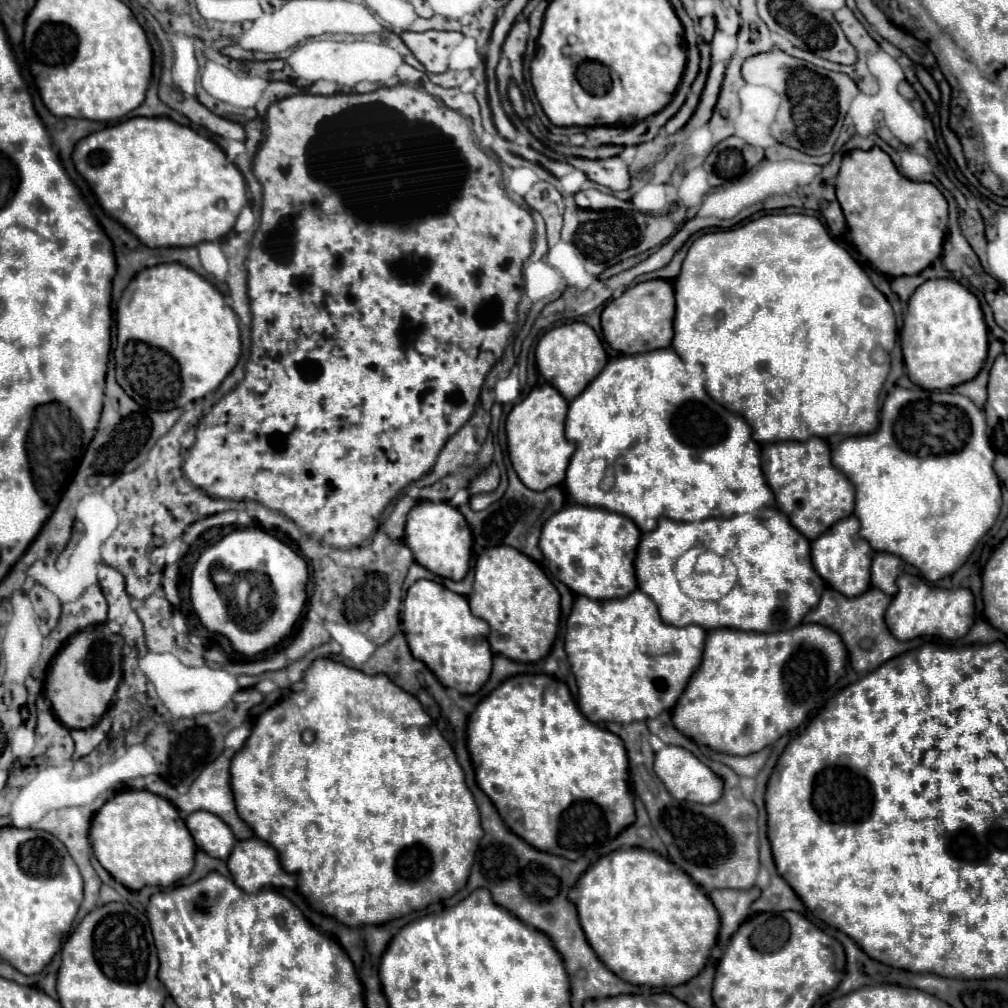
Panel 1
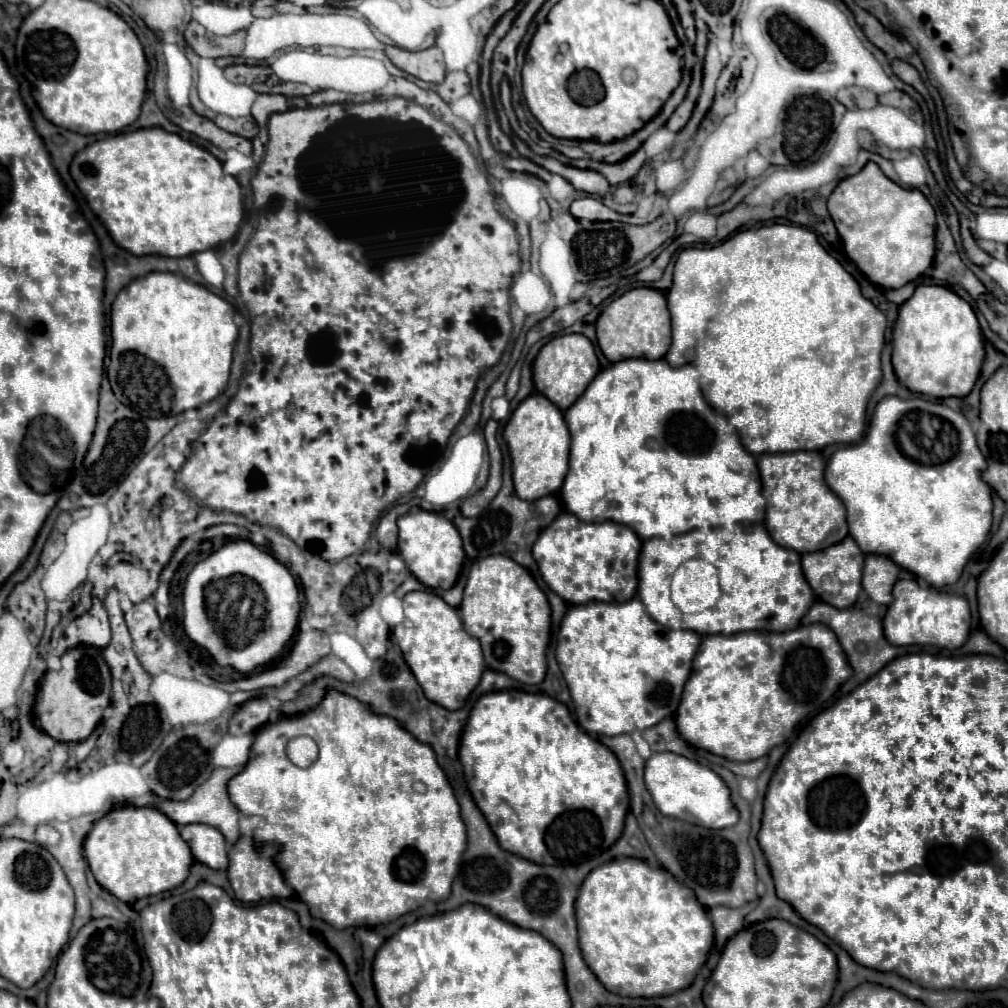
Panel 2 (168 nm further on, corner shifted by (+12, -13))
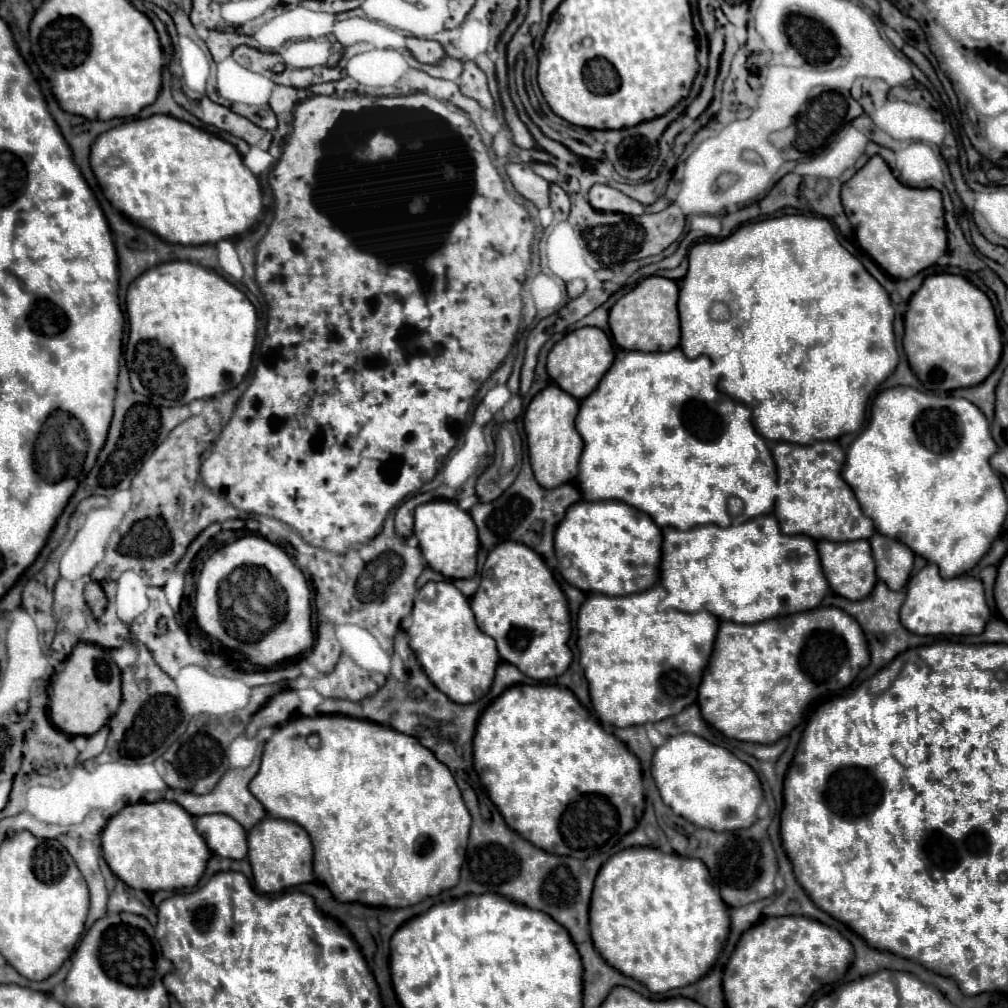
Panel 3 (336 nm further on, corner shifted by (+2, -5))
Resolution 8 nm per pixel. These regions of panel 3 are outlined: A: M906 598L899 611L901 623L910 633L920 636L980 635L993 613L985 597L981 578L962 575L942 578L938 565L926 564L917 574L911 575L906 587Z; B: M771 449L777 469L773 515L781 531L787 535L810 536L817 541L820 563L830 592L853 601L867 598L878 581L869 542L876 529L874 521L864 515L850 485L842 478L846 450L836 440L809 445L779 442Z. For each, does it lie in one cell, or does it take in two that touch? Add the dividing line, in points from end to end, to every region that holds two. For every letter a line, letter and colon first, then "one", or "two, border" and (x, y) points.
A: one
B: two, border (868, 539), (846, 541), (820, 539), (817, 541)

